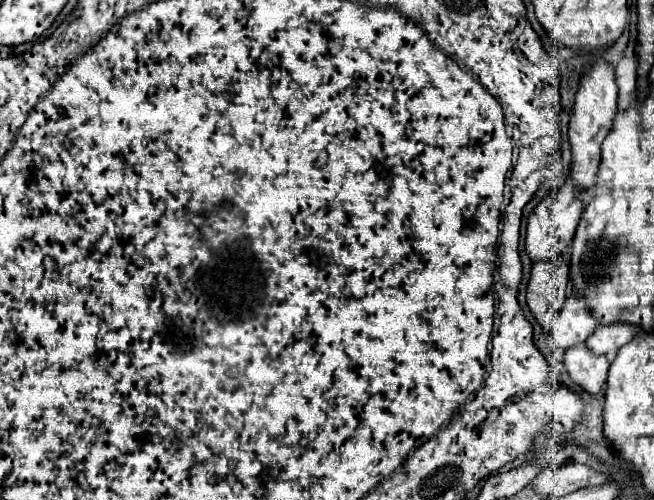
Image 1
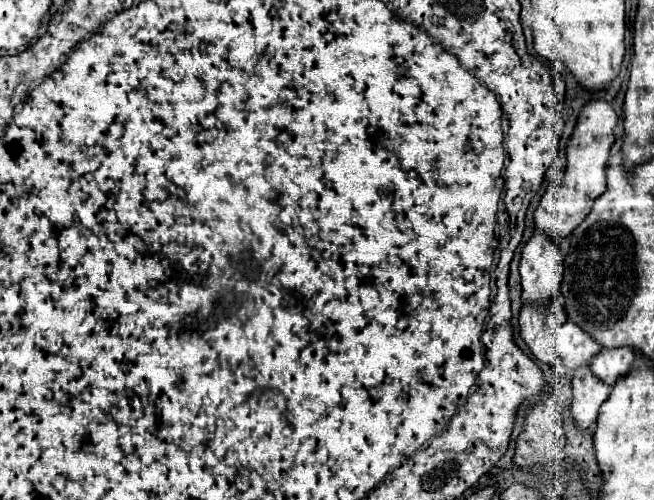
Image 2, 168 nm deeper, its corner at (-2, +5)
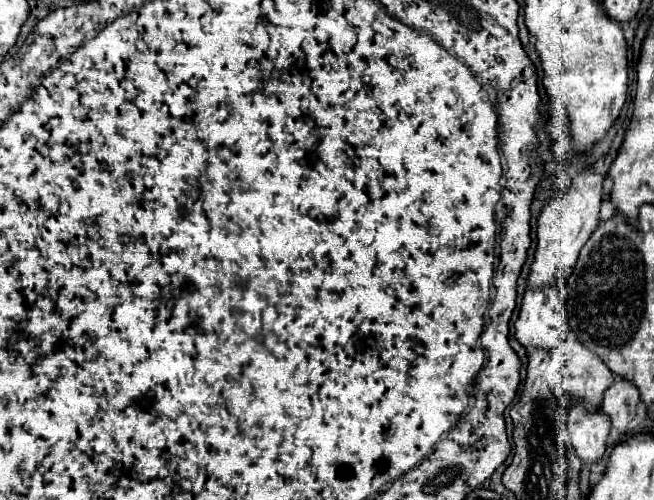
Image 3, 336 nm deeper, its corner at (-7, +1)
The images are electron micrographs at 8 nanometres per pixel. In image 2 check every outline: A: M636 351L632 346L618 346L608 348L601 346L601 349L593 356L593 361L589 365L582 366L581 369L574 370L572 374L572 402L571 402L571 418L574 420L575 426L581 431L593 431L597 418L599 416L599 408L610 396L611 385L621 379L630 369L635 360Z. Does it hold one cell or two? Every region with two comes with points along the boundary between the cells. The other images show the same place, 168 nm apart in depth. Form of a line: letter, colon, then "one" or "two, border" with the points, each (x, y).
A: two, border (589, 365), (589, 369), (596, 376), (610, 385)

